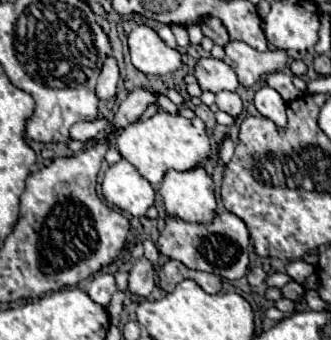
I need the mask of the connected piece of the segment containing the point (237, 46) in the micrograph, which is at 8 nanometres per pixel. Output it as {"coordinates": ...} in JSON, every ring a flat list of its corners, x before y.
{"coordinates":[[227,43,223,59,239,77,243,87,253,87,263,75,273,71,283,71,287,63,287,53,269,49,265,53,255,51,247,43]]}

